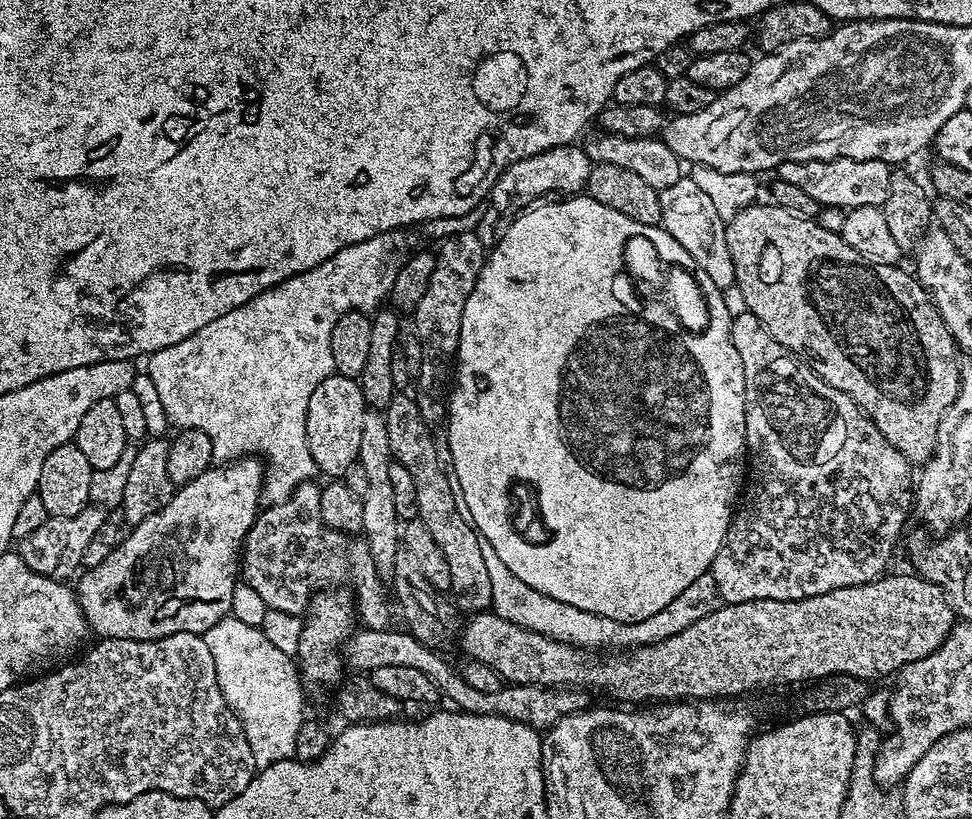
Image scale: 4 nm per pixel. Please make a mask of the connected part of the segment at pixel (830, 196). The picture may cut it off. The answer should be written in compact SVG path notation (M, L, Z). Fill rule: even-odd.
M807 160L806 162L782 162L778 169L779 179L793 186L802 186L810 198L823 207L840 207L845 210L858 206L881 207L886 202L893 169L881 160Z

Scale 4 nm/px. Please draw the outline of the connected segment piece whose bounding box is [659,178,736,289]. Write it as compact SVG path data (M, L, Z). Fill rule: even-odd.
M681 178L674 186L666 186L659 192L662 202L660 224L682 246L684 256L693 260L696 268L702 269L714 282L714 286L726 289L736 282L734 258L730 258L730 246L726 246L725 220L718 218L718 209L713 200L691 178Z

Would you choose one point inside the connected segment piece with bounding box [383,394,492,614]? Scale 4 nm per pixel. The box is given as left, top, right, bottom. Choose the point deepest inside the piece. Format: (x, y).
(411, 443)

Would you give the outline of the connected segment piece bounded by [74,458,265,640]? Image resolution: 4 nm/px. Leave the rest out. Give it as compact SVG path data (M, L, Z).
M245 458L231 464L208 468L202 474L198 474L198 478L194 478L194 482L179 485L173 491L168 505L162 510L158 510L158 514L150 514L150 518L146 518L141 524L135 525L125 535L122 546L118 546L118 550L114 550L114 554L110 554L110 558L106 558L106 562L87 569L79 577L79 580L81 579L80 585L75 585L74 591L77 598L80 599L80 609L86 618L89 629L95 635L97 632L97 637L110 640L157 640L179 632L202 634L206 630L210 630L210 626L218 623L223 616L229 615L231 598L238 583L238 553L243 549L244 539L248 536L250 526L256 521L257 515L262 508L264 469L263 463L256 458Z

